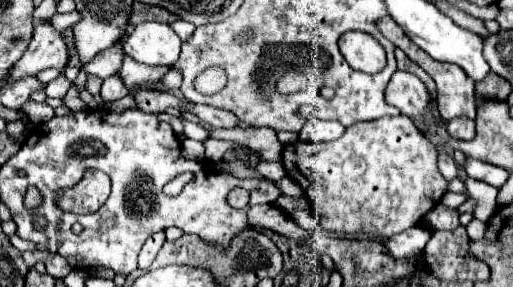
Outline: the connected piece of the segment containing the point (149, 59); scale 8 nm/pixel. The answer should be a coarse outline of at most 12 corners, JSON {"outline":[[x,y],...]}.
{"outline":[[146,21],[124,51],[146,65],[172,65],[180,37],[166,23]]}

